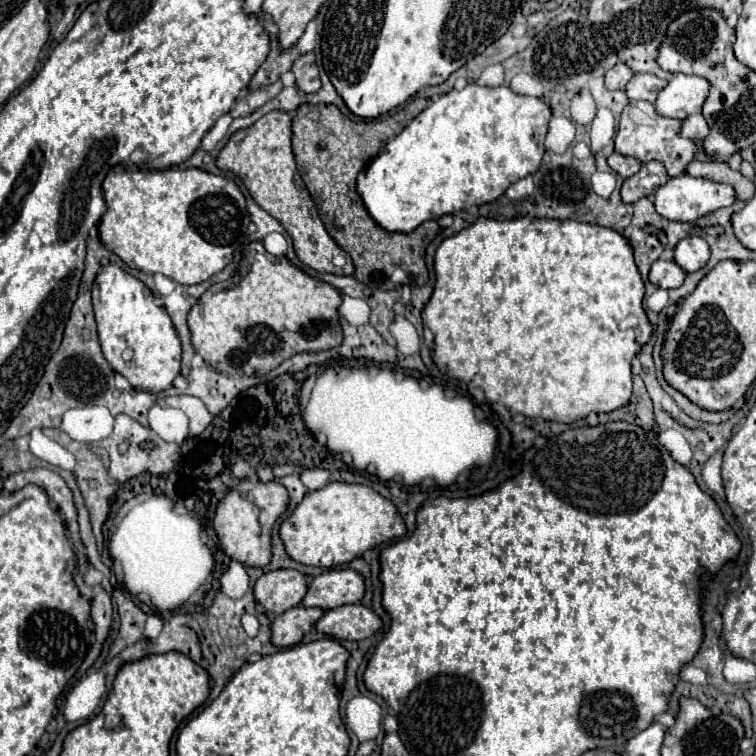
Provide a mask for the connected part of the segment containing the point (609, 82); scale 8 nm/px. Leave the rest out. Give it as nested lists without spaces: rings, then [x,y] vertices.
[[[615,65],[605,73],[605,87],[607,89],[623,89],[631,77],[633,77],[633,71],[627,65]]]

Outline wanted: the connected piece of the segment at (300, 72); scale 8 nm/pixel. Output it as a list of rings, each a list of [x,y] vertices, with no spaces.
[[[305,53],[301,55],[291,69],[297,77],[297,87],[303,93],[315,93],[321,87],[321,79],[319,79],[319,69],[315,65],[315,53]]]

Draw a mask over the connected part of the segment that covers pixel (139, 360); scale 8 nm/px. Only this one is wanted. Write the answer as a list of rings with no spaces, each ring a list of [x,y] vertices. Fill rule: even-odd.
[[[105,265],[91,289],[95,321],[99,331],[99,343],[109,365],[121,373],[135,389],[165,391],[181,367],[181,341],[173,331],[173,323],[165,311],[155,305],[155,297],[147,285],[137,277],[123,271],[119,265]],[[129,349],[133,349],[133,354]]]

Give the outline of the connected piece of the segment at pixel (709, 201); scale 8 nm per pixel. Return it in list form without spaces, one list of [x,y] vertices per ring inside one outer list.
[[[677,175],[677,177],[669,177],[669,181],[661,187],[657,187],[657,191],[653,193],[653,205],[655,211],[671,221],[697,221],[699,217],[719,209],[719,207],[727,207],[731,203],[735,203],[735,191],[729,185],[719,185],[713,183],[709,179],[695,179],[689,175]]]

